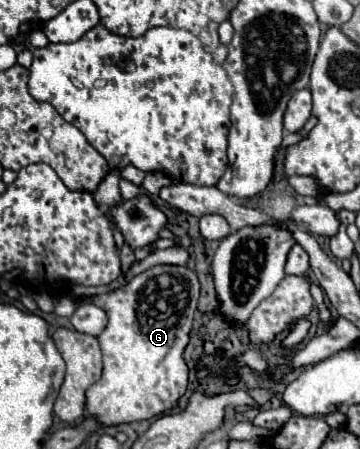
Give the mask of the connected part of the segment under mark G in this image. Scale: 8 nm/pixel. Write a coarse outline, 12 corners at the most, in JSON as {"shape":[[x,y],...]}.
{"shape":[[186,266],[92,296],[106,310],[102,426],[150,420],[188,390],[200,300]]}

